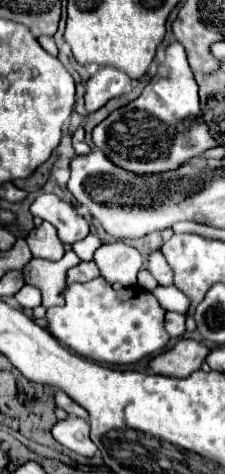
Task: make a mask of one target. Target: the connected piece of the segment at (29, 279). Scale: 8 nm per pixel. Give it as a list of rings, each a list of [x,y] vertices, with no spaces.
[[[68,248],[64,258],[58,262],[32,258],[24,268],[24,280],[26,284],[40,288],[44,308],[60,306],[64,304],[62,292],[66,290],[66,272],[76,264],[80,264],[80,258],[72,248]]]

